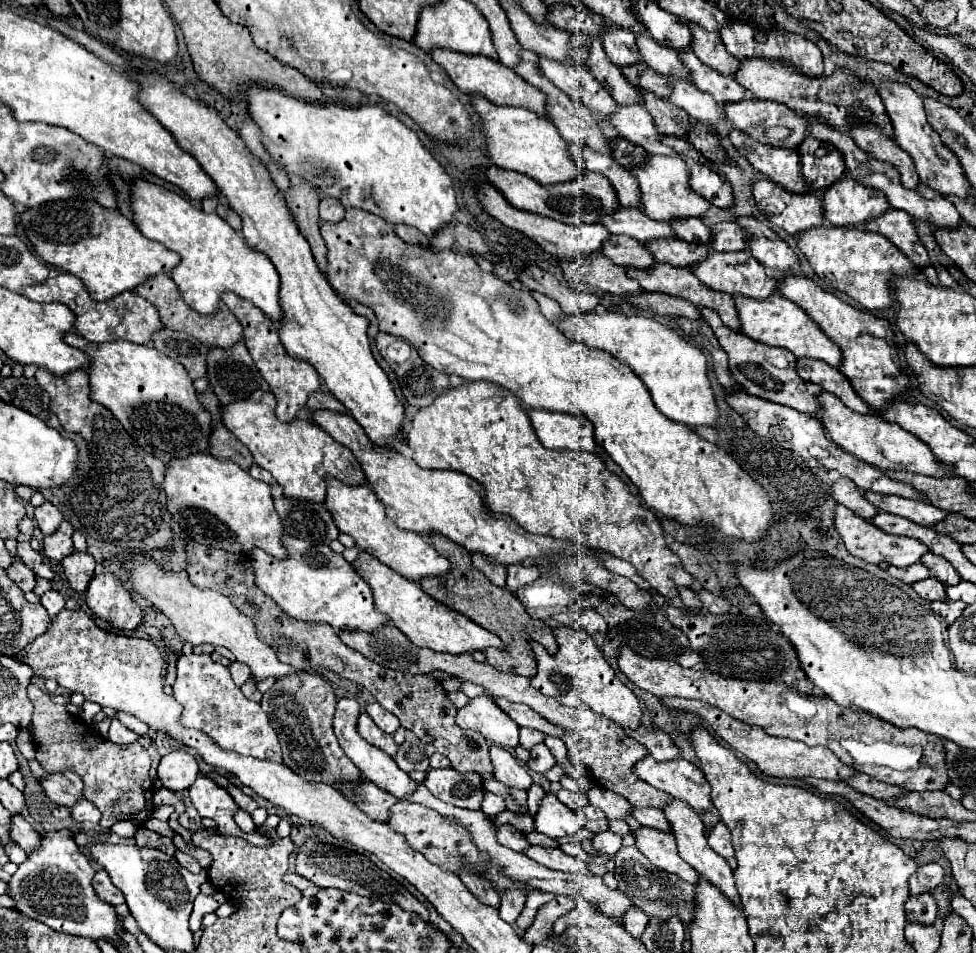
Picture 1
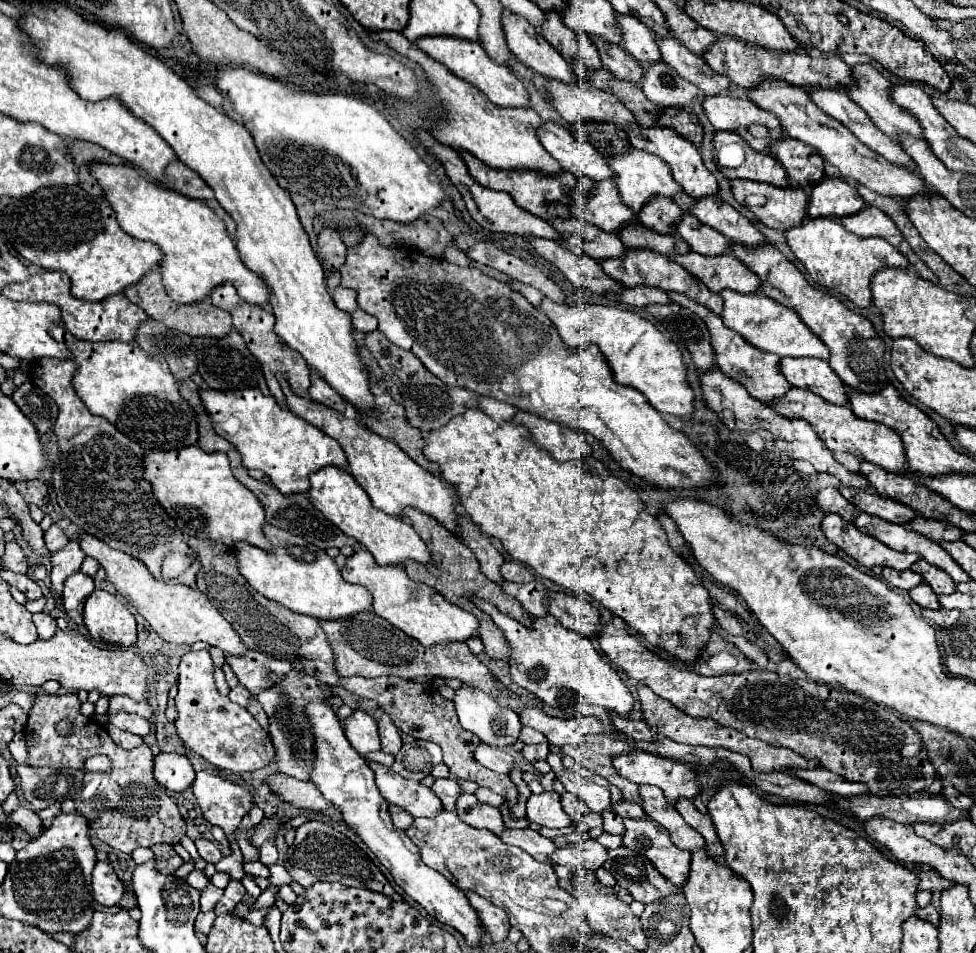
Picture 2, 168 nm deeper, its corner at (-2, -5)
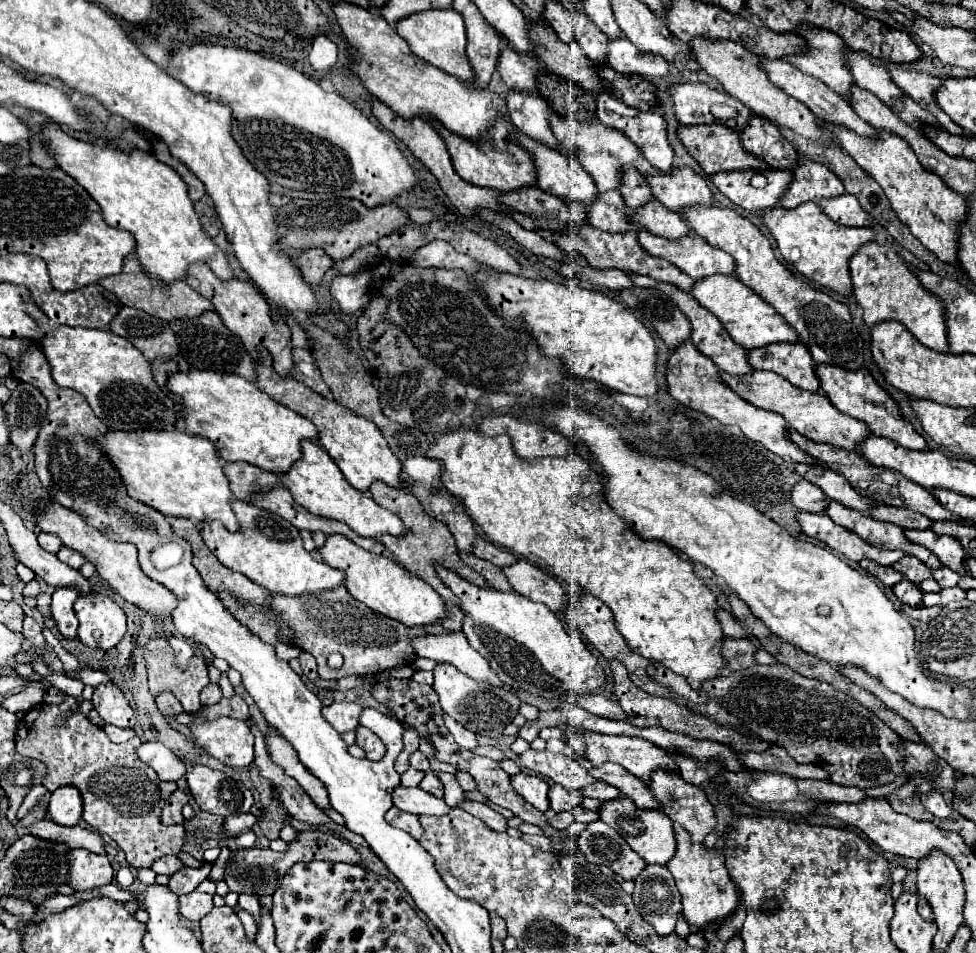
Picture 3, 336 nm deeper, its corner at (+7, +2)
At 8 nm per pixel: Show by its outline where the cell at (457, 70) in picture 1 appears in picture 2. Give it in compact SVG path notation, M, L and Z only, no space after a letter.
M419 38L419 42L415 44L433 60L445 64L451 74L479 88L495 106L501 106L501 108L529 108L531 106L529 90L525 88L525 84L507 66L501 66L493 58L489 58L489 54L485 54L481 44L459 42L459 38Z

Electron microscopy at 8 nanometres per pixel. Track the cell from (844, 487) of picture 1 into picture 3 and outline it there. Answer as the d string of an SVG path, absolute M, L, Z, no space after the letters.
M800 479L792 491L790 491L790 501L796 509L800 511L808 511L808 513L820 513L826 509L828 505L828 497L816 489L812 483Z

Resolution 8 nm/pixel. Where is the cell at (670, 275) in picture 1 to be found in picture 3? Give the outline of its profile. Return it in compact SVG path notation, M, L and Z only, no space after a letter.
M584 223L584 227L574 227L570 233L560 233L556 235L554 231L540 231L540 235L554 243L556 247L560 247L568 257L576 257L576 255L582 255L590 267L596 267L596 269L620 269L620 271L626 271L626 273L638 273L638 275L648 275L656 281L666 281L666 283L672 283L672 285L678 285L680 289L684 291L690 291L692 285L694 285L694 279L684 275L682 271L678 271L678 267L674 267L672 263L668 263L666 259L658 259L658 257L652 257L648 255L638 239L636 239L636 231L624 231L624 233L606 233L606 231L600 231L596 227L592 227L590 223Z

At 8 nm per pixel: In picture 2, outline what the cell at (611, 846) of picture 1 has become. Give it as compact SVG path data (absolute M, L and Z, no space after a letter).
M587 840L577 846L569 846L563 850L555 850L551 856L551 864L563 864L563 866L581 866L585 870L597 870L607 860L607 848L601 846L597 840Z

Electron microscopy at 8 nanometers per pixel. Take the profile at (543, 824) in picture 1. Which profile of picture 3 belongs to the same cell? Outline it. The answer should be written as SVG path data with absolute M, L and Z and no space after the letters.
M518 773L510 777L512 787L518 795L522 795L530 805L534 805L540 811L548 809L548 783L538 775Z

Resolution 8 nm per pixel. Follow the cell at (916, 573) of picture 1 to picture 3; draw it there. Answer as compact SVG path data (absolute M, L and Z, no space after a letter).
M868 563L868 571L876 577L876 579L880 579L886 587L894 587L896 583L900 583L902 579L904 579L904 575L900 575L898 571L894 571L892 567L884 567L884 565L878 565L878 563Z

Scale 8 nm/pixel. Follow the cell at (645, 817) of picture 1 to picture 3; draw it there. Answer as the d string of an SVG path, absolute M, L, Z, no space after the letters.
M596 781L592 783L592 787L584 787L582 791L584 797L592 797L592 799L598 799L598 801L608 801L608 799L616 799L620 797L620 791L608 783L602 783L602 781Z

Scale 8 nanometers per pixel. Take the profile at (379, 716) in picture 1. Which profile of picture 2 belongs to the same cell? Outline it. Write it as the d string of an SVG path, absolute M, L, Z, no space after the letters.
M381 714L379 720L377 720L377 726L379 726L383 752L397 754L401 750L401 734L399 734L397 726L393 724L393 720L389 718L389 714Z

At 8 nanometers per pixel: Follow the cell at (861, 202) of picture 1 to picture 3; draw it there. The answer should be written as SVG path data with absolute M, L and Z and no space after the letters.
M800 161L796 167L792 167L792 173L794 179L780 199L780 205L786 209L798 207L806 201L820 201L844 193L842 181L822 163Z

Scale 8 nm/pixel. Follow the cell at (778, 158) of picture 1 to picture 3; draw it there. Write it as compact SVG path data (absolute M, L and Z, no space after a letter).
M710 123L710 125L682 125L678 127L678 139L686 147L686 151L698 161L706 175L714 175L720 171L732 169L766 169L768 165L744 151L740 137L736 131L726 127L724 123Z

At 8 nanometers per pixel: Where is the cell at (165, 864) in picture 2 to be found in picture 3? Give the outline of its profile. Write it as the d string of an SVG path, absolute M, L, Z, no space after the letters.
M162 857L158 859L158 863L154 861L152 865L152 871L156 871L158 875L168 875L168 877L180 869L184 869L184 863L178 857Z

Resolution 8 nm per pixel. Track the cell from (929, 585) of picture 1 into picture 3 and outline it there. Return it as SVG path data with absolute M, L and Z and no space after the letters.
M908 579L896 583L896 587L892 587L892 591L894 591L894 595L898 597L898 601L902 601L902 603L906 603L906 605L916 607L916 605L920 605L920 601L922 601L920 589L918 589L912 581L908 581Z

